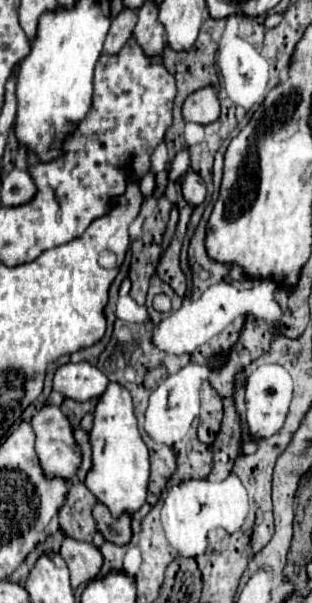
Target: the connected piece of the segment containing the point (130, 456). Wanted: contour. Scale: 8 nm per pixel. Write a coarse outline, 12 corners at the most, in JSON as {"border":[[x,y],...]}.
{"border":[[109,382],[85,486],[113,516],[145,504],[149,450],[131,392]]}

